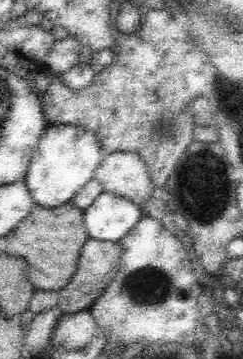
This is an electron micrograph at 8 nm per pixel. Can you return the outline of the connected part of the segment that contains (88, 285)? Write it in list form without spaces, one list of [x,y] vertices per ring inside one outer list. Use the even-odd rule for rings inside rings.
[[[90,238],[81,248],[75,275],[71,281],[58,291],[57,307],[62,313],[77,313],[89,310],[96,302],[97,297],[113,281],[121,259],[122,247],[119,242],[100,241]]]

